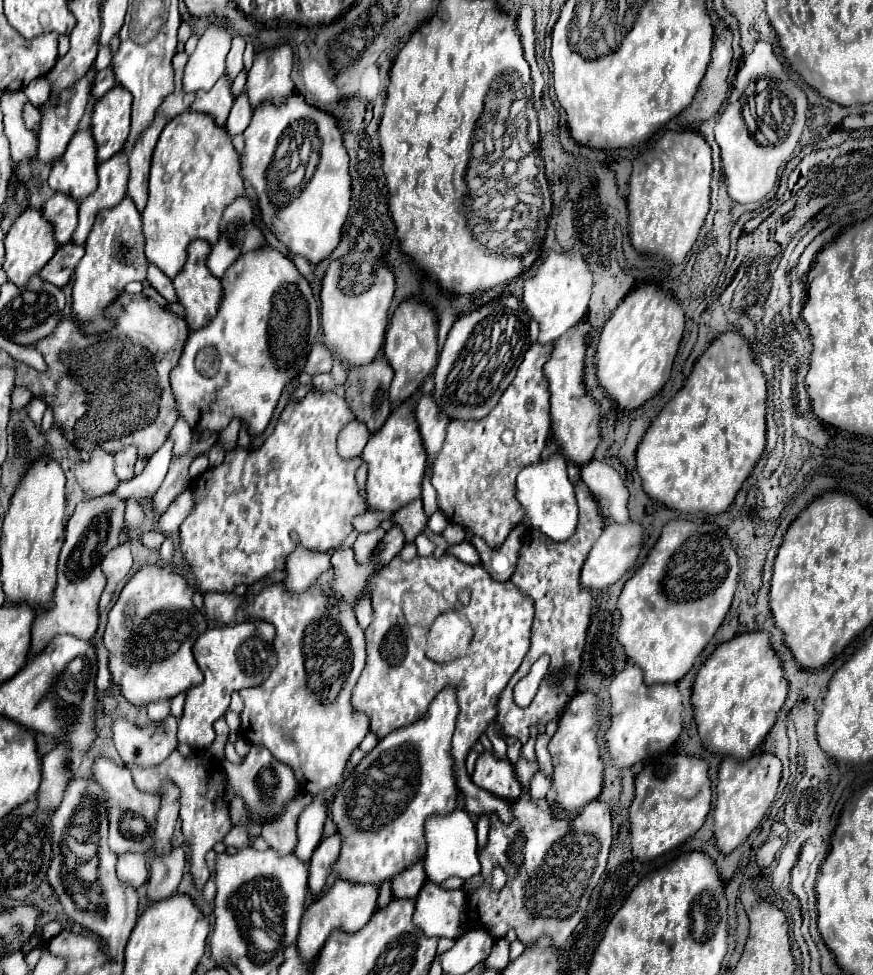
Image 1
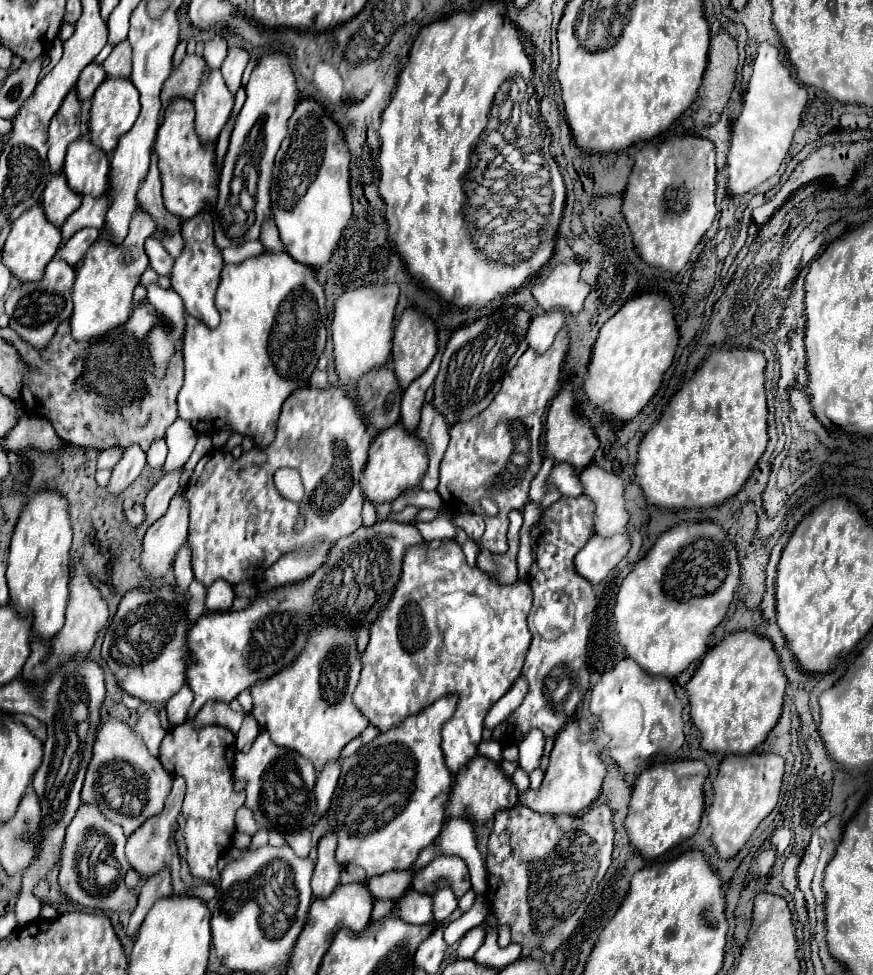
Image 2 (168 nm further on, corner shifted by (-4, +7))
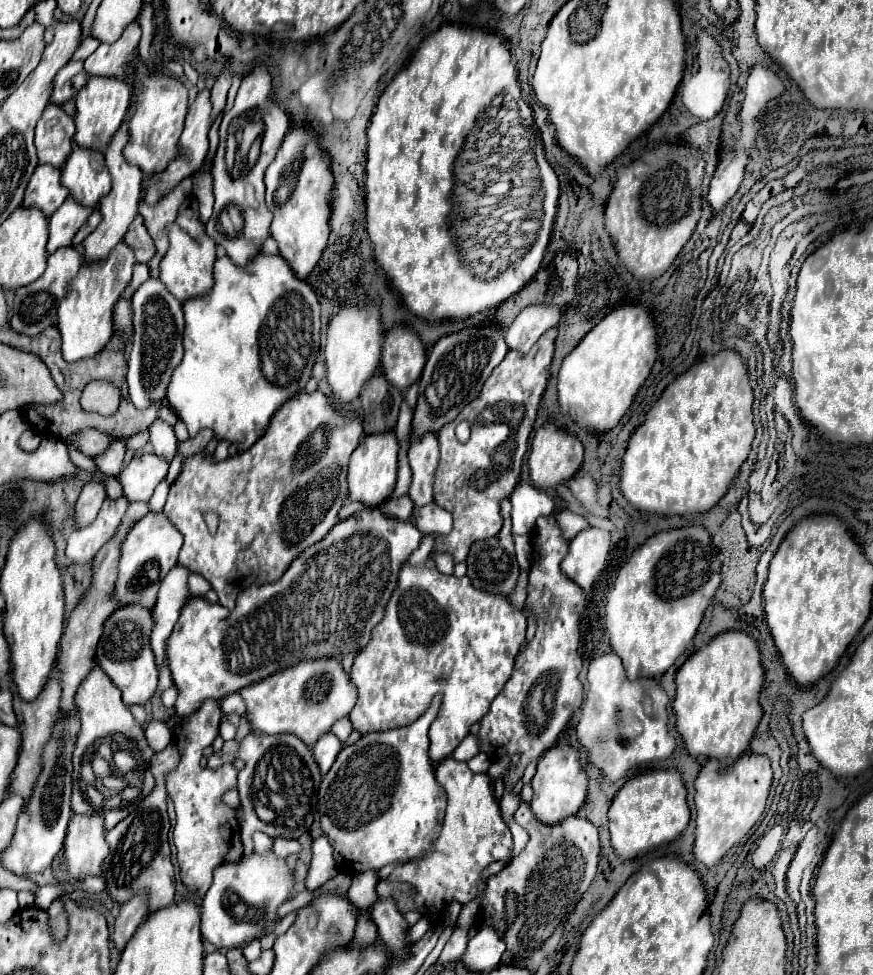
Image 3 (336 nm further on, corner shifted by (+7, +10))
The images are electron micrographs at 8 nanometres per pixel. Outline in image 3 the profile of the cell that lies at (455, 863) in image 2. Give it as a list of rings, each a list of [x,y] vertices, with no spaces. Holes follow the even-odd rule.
[[[446,757],[436,767],[436,779],[448,795],[448,809],[440,837],[434,841],[436,845],[430,855],[398,865],[390,873],[388,881],[406,883],[414,889],[414,895],[398,897],[396,905],[400,913],[416,911],[434,921],[442,921],[452,901],[464,905],[478,895],[482,871],[490,863],[510,859],[512,833],[500,815],[500,807],[494,799],[486,773],[474,773],[470,771],[468,763],[460,763],[454,757]]]

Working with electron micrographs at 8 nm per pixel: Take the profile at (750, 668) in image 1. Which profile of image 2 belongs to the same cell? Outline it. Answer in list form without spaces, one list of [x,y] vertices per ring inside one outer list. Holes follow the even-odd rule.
[[[741,630],[729,634],[705,654],[695,676],[687,682],[685,688],[691,702],[691,720],[701,732],[701,748],[719,754],[751,754],[767,738],[781,716],[787,678],[771,640],[749,630]]]

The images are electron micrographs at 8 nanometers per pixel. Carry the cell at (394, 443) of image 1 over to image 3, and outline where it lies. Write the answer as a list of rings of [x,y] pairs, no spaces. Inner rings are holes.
[[[390,433],[368,435],[352,453],[348,465],[348,497],[360,501],[366,507],[378,507],[392,497],[398,479],[398,439]]]

